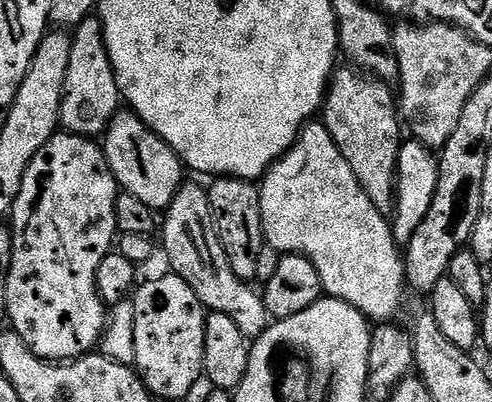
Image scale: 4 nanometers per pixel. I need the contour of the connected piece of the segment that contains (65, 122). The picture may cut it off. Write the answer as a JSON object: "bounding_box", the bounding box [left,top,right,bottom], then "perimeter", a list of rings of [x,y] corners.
{"bounding_box":[60,18,122,138],"perimeter":[[[89,18],[75,25],[64,91],[60,122],[67,131],[89,138],[99,137],[99,132],[100,135],[107,133],[109,124],[121,111],[122,89],[104,40],[104,26],[99,19]]]}

